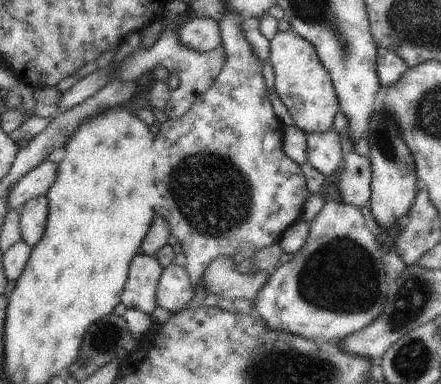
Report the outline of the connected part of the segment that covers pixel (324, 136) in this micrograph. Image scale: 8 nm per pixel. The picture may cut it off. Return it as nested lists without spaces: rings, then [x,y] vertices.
[[[333,129],[323,133],[304,133],[307,142],[307,164],[314,166],[324,176],[342,172],[344,151],[340,134]]]

